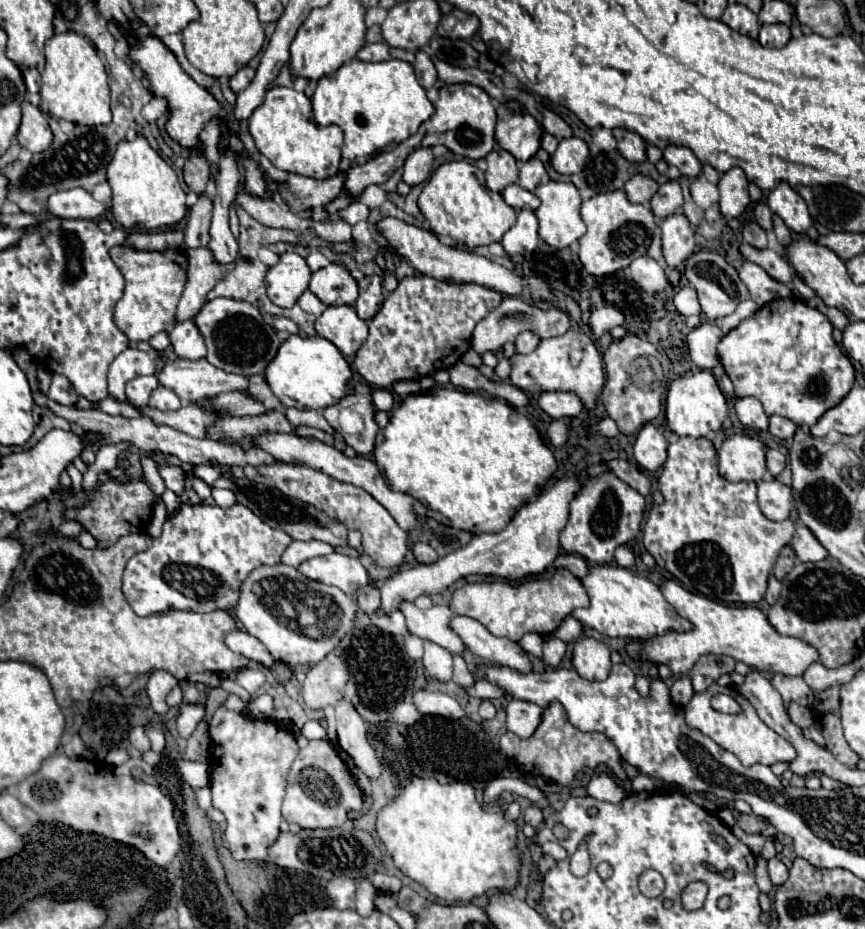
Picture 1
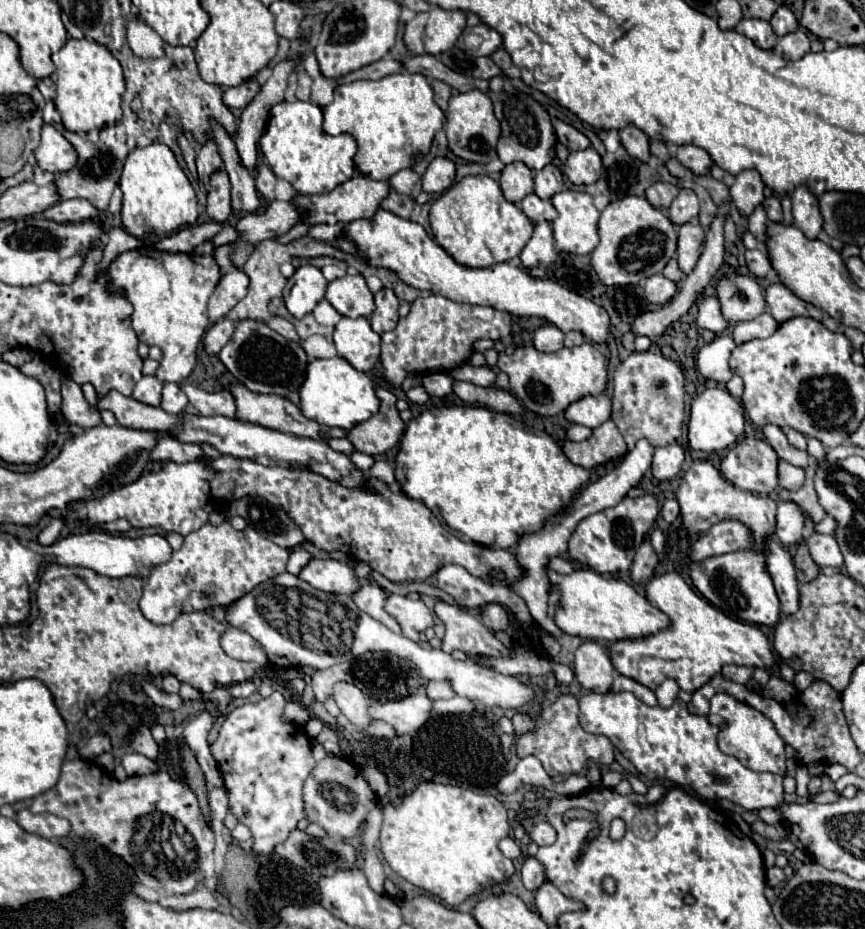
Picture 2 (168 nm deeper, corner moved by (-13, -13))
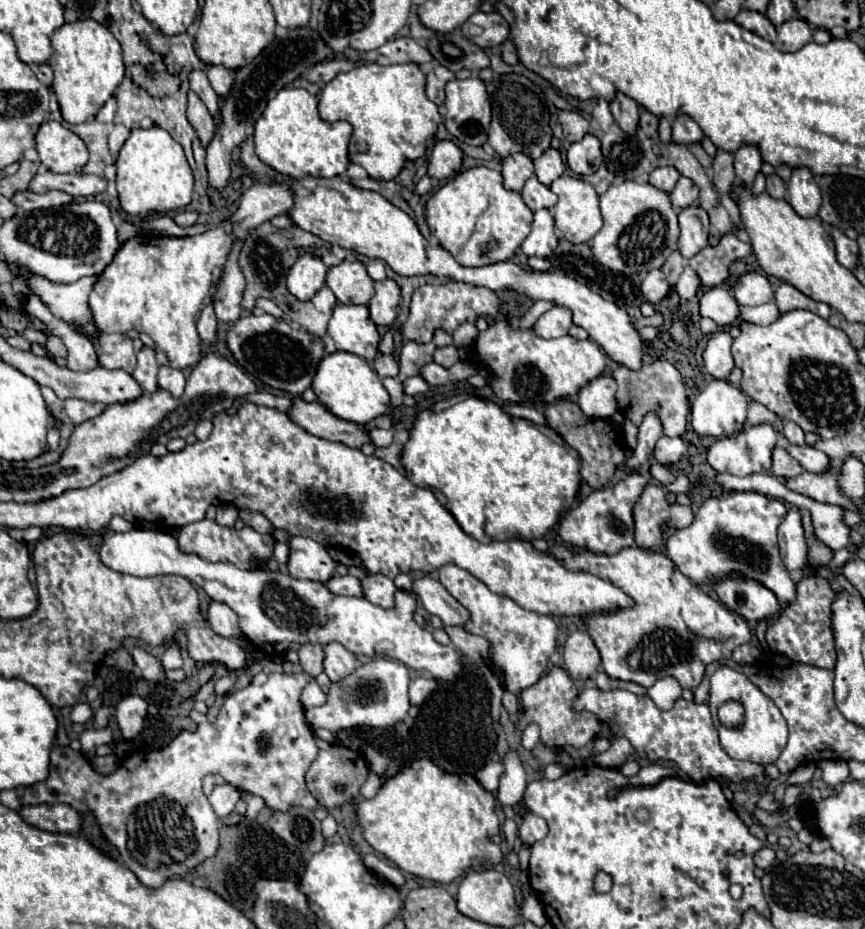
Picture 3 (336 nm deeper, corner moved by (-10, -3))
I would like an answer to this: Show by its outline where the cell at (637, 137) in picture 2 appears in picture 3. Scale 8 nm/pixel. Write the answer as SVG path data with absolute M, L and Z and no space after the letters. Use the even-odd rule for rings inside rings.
M616 92L616 96L610 100L610 112L616 124L624 128L624 132L636 132L640 116L638 116L638 104L630 96Z

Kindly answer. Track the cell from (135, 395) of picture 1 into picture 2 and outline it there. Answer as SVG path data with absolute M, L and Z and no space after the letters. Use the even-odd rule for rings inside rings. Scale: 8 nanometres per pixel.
M143 376L135 384L133 398L143 404L149 404L149 406L159 406L161 404L161 390L163 390L163 384L155 376Z

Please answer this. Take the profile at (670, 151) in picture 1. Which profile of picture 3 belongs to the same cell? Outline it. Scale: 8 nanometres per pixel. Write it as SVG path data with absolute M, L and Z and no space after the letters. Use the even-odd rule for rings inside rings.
M680 114L672 120L672 140L678 142L678 144L700 142L702 140L702 130L688 114Z

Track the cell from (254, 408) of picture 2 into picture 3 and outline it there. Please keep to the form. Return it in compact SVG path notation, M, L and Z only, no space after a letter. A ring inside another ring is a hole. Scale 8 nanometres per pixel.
M294 398L294 406L290 408L288 416L296 424L300 424L304 430L308 430L310 434L324 438L324 440L340 442L340 444L346 444L350 448L360 448L362 444L372 442L364 424L342 420L342 418L334 416L320 402L308 404L302 398Z

